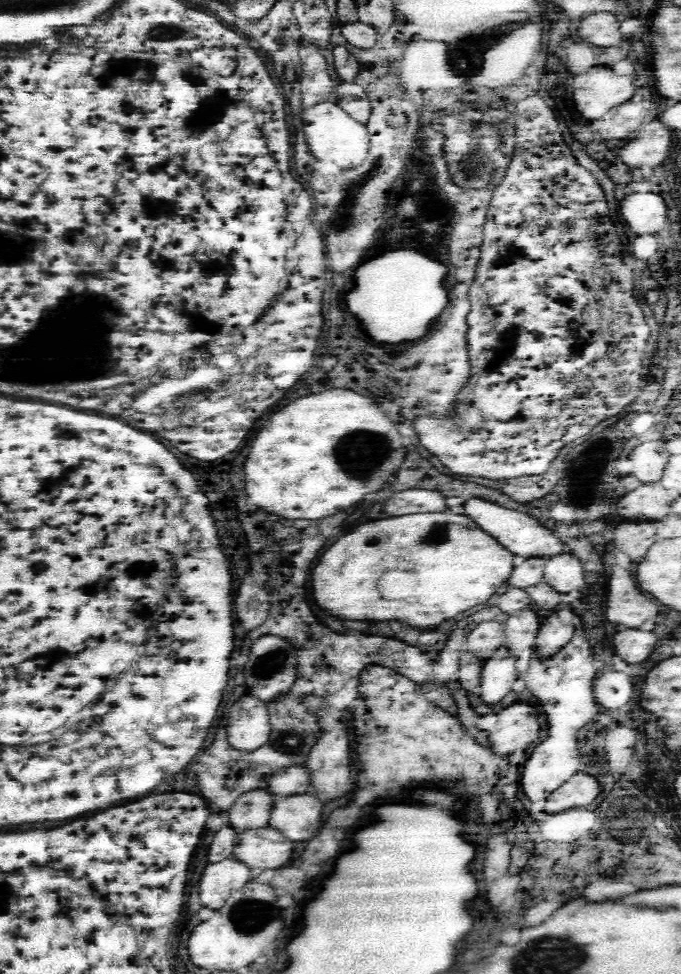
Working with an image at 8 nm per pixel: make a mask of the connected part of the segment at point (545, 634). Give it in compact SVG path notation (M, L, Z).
M550 614L548 618L542 620L538 638L536 638L536 646L544 656L552 656L552 652L558 652L564 644L570 642L574 628L564 626L562 620L558 618L558 614Z

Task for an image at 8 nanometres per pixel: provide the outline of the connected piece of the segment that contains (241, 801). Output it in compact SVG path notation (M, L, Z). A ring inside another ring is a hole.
M266 788L248 790L242 794L230 810L230 824L236 832L244 832L248 828L264 828L270 824L270 816L274 810L274 794Z

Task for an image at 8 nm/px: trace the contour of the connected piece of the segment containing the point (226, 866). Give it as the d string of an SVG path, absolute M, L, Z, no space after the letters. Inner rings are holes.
M236 858L222 860L204 868L200 878L200 902L206 908L222 908L236 888L244 888L252 878L252 868Z

